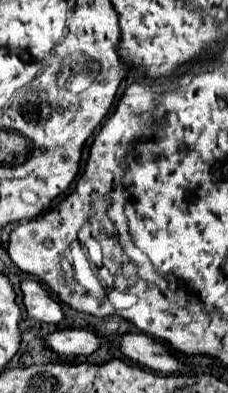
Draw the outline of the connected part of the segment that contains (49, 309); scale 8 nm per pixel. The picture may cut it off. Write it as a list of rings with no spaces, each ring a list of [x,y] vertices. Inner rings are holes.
[[[24,279],[20,283],[20,291],[22,291],[22,303],[30,319],[42,323],[60,323],[64,319],[60,303],[50,295],[50,291],[40,281]]]

